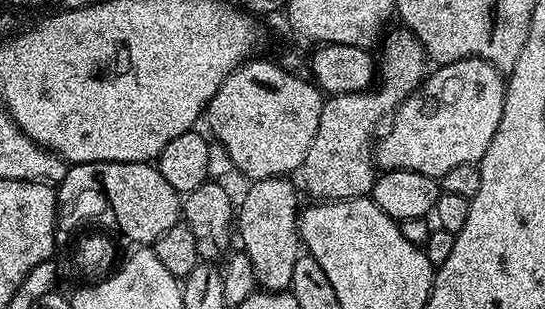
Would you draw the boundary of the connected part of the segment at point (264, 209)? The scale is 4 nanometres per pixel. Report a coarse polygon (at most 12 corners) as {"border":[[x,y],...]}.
{"border":[[287,176],[249,184],[238,241],[261,290],[292,284],[302,255]]}

